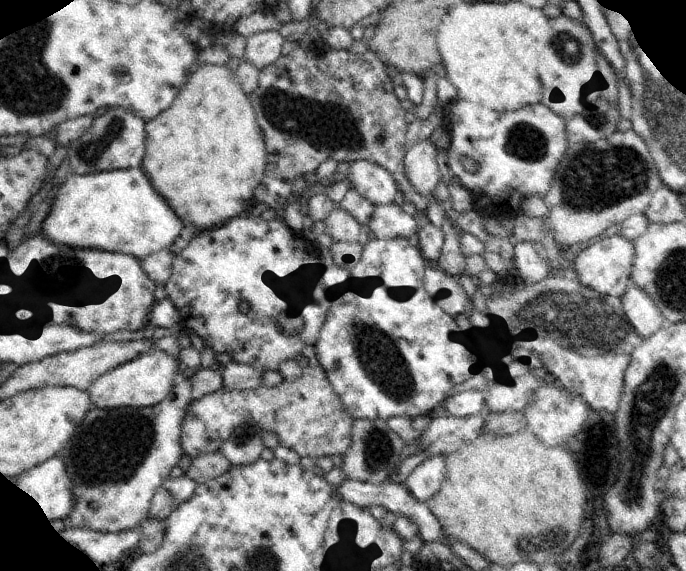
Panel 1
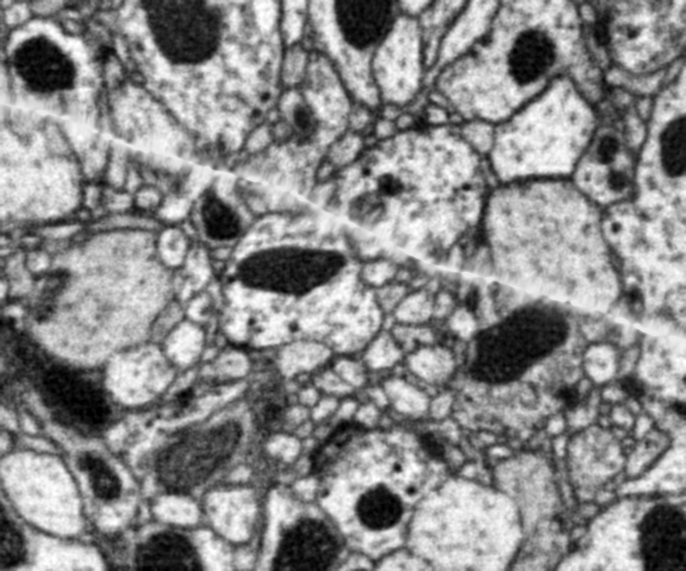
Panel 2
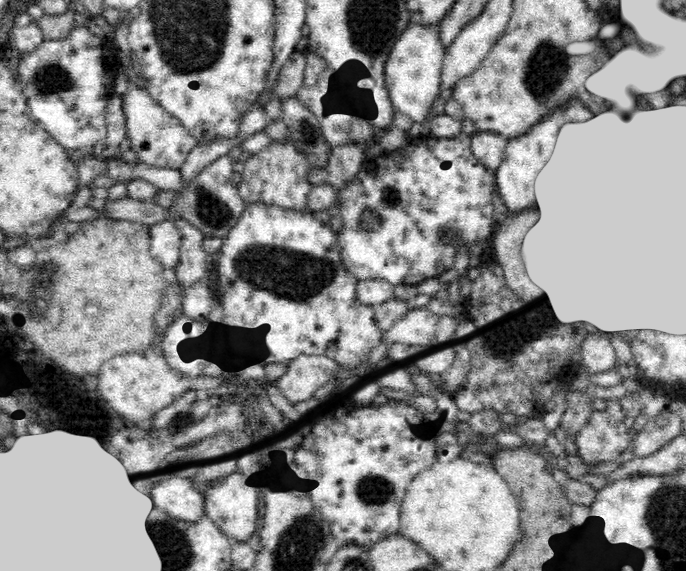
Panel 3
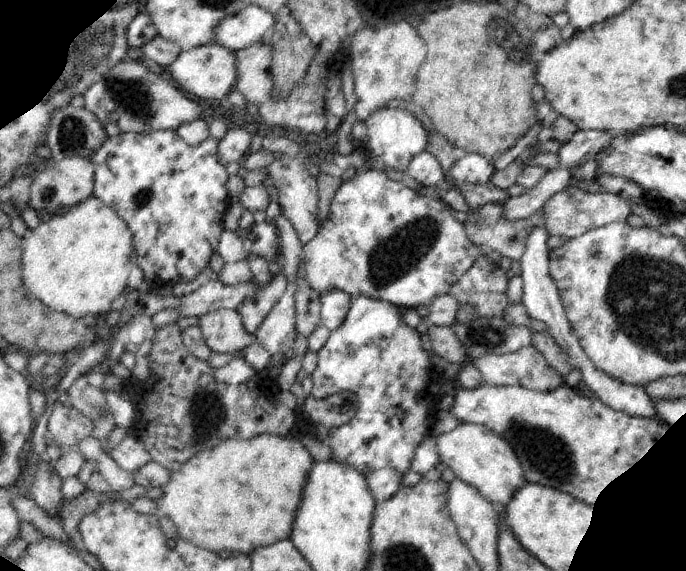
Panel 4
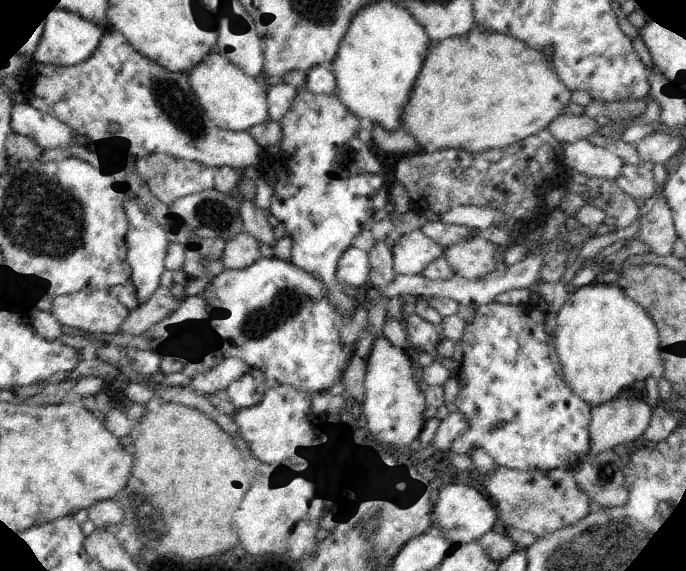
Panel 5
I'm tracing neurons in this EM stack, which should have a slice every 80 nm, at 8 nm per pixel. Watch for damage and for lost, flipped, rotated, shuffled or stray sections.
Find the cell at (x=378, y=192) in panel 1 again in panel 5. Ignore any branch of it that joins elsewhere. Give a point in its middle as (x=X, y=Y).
(x=475, y=258)

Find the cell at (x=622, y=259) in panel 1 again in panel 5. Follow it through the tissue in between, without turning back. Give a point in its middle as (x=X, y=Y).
(x=466, y=515)

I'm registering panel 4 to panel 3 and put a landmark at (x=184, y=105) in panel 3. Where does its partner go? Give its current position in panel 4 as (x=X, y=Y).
(x=589, y=245)

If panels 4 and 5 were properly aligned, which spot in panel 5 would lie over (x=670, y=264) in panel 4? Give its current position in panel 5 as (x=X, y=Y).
(x=18, y=251)

